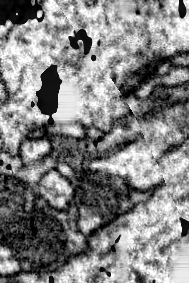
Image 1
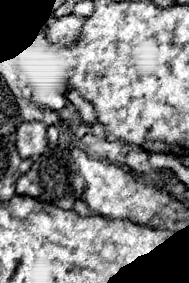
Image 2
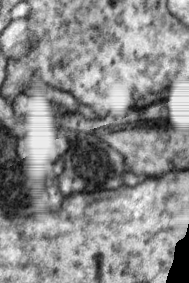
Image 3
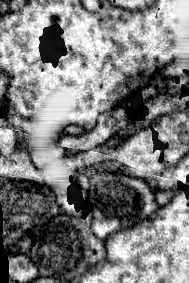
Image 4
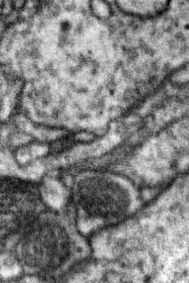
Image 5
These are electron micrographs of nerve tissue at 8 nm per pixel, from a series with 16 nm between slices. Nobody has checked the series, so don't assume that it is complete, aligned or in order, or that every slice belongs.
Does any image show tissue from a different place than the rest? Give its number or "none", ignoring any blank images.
none

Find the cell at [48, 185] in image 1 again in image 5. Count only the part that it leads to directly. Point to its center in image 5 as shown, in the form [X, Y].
[53, 193]

